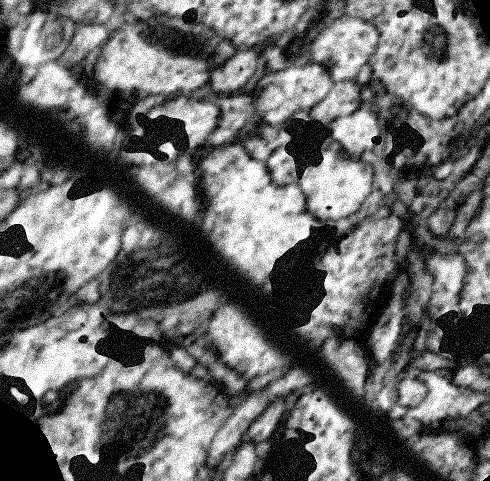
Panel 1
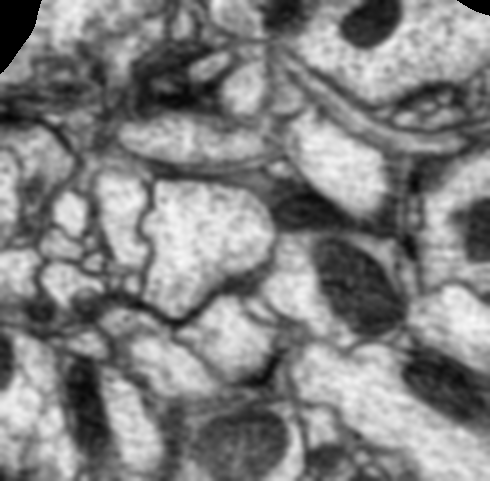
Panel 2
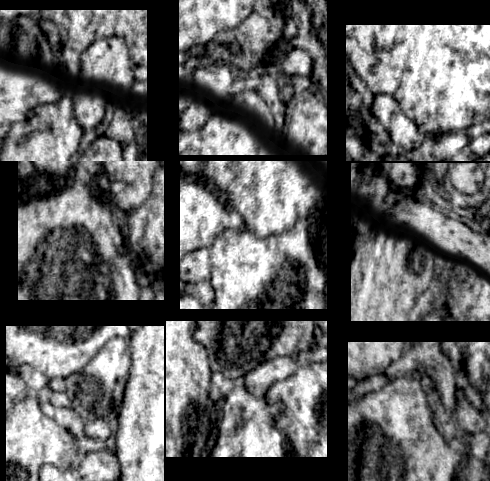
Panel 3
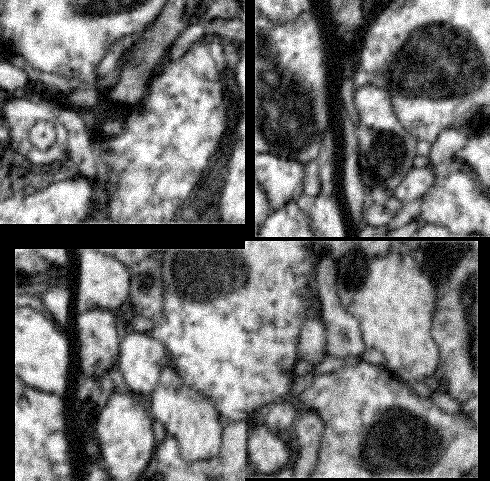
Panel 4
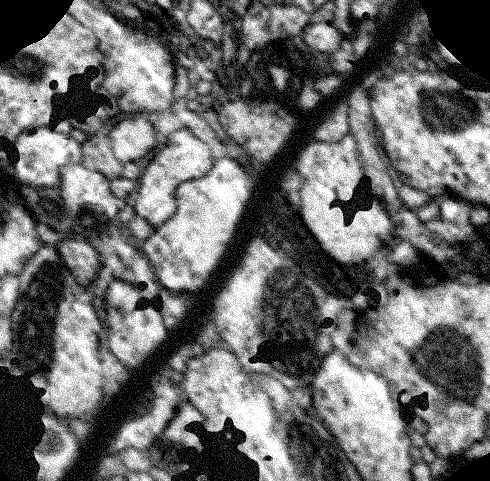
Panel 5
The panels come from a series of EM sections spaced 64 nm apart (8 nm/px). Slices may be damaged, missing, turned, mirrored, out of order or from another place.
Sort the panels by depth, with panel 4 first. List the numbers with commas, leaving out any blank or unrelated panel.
4, 3, 1, 2, 5

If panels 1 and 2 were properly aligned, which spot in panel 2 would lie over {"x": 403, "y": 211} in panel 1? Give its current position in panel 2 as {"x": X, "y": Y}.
{"x": 101, "y": 127}

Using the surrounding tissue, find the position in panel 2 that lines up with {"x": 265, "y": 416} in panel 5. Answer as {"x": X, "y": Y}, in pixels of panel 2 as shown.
{"x": 380, "y": 379}

